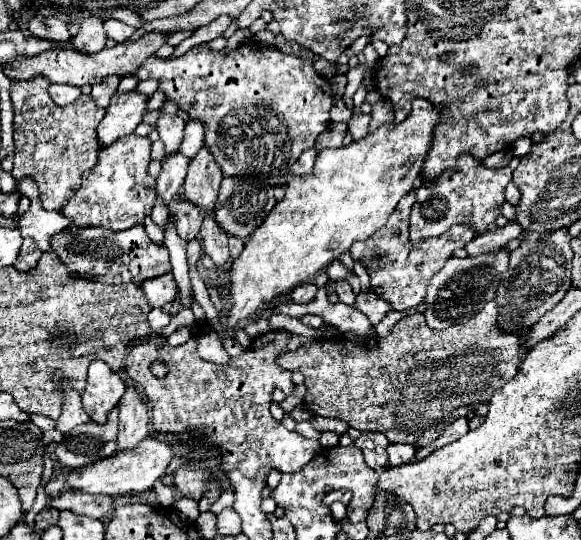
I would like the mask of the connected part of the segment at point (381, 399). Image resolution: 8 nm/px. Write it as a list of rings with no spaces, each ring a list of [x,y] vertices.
[[[488,301],[468,323],[436,331],[426,325],[422,313],[412,313],[398,321],[384,339],[372,337],[360,343],[352,343],[344,337],[314,339],[294,351],[282,351],[282,355],[278,355],[278,363],[284,369],[300,371],[304,375],[304,383],[308,387],[304,407],[310,409],[312,415],[338,417],[360,431],[380,431],[390,443],[426,447],[432,445],[450,423],[474,413],[480,405],[488,403],[500,387],[516,377],[526,351],[518,335],[498,329],[496,317],[498,305]]]

